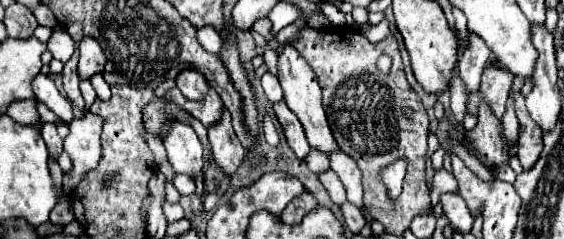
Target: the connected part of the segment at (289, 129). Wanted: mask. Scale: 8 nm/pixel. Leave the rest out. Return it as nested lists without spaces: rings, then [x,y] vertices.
[[[285,102],[273,104],[273,110],[275,110],[275,114],[277,114],[277,118],[279,118],[281,126],[283,126],[283,132],[287,136],[289,146],[295,150],[295,154],[299,156],[299,160],[305,160],[309,156],[311,146],[309,146],[309,142],[305,138],[301,122],[297,120],[297,116],[289,110],[289,106]]]

